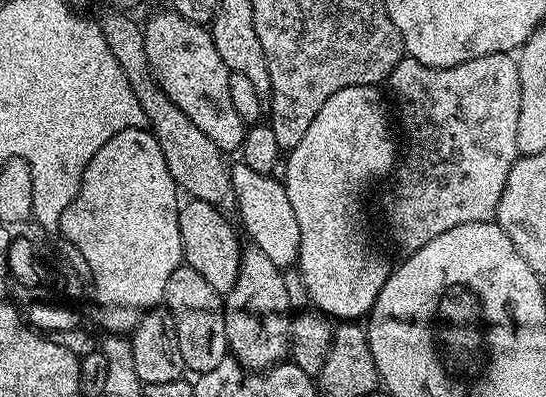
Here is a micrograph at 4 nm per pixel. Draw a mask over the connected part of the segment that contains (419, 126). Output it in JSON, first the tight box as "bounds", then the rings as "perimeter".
{"bounds":[385,51,521,252],"perimeter":[[[500,51],[463,61],[463,65],[428,67],[414,59],[402,57],[399,65],[391,69],[388,87],[397,102],[405,147],[403,143],[388,184],[385,219],[390,229],[397,231],[393,239],[402,247],[402,252],[423,249],[427,241],[435,241],[439,233],[447,233],[447,229],[455,229],[455,225],[494,222],[507,173],[511,173],[513,163],[519,157],[515,133],[519,129],[521,82],[516,58]]]}

